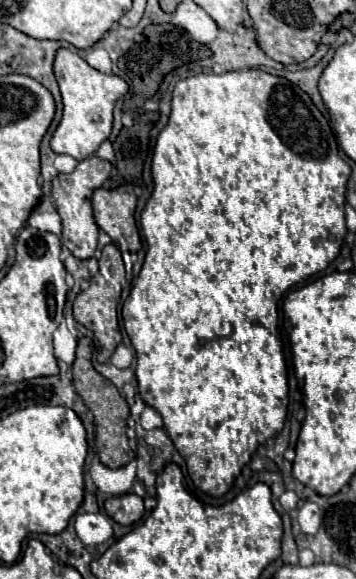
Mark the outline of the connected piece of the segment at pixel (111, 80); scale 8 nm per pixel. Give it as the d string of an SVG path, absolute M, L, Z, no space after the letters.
M61 48L55 56L55 78L63 96L63 118L51 138L51 148L57 154L69 154L75 160L85 160L97 152L103 140L109 138L115 102L129 92L129 86L115 74L103 74L91 68L77 52L69 48Z

